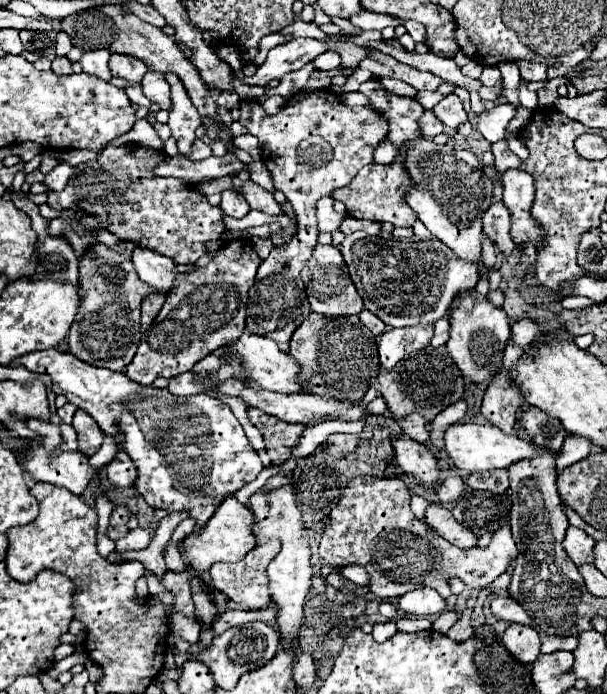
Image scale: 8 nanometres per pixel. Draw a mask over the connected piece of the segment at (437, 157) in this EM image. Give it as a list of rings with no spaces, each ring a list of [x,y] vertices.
[[[421,137],[406,142],[406,147],[405,171],[411,177],[411,189],[405,193],[405,201],[433,237],[451,247],[457,257],[477,263],[481,275],[487,277],[489,271],[483,271],[481,261],[481,215],[491,205],[493,183],[483,173],[483,165],[471,151],[449,149]]]

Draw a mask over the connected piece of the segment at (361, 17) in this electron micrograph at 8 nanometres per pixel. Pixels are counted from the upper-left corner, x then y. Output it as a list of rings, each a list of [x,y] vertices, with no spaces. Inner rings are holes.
[[[361,11],[359,15],[353,15],[353,19],[349,19],[355,27],[359,29],[385,29],[387,25],[399,25],[399,19],[393,19],[393,15],[381,15],[381,13],[371,13],[371,11]]]

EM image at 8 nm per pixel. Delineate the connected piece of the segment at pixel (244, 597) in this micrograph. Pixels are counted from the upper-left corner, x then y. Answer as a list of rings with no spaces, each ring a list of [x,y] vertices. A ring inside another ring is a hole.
[[[269,539],[263,545],[257,545],[245,559],[241,559],[239,563],[215,563],[209,569],[209,577],[211,583],[217,591],[221,591],[229,601],[233,601],[239,609],[251,611],[251,609],[265,609],[269,607],[269,577],[265,575],[267,571],[267,563],[271,563],[273,555],[277,555],[277,551],[281,549],[281,541],[279,539]]]

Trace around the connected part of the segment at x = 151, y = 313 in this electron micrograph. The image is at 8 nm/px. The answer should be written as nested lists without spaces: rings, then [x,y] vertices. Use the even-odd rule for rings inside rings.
[[[149,295],[143,305],[141,305],[141,331],[145,331],[145,327],[149,323],[153,323],[153,317],[157,317],[157,311],[163,307],[165,303],[165,295]]]

